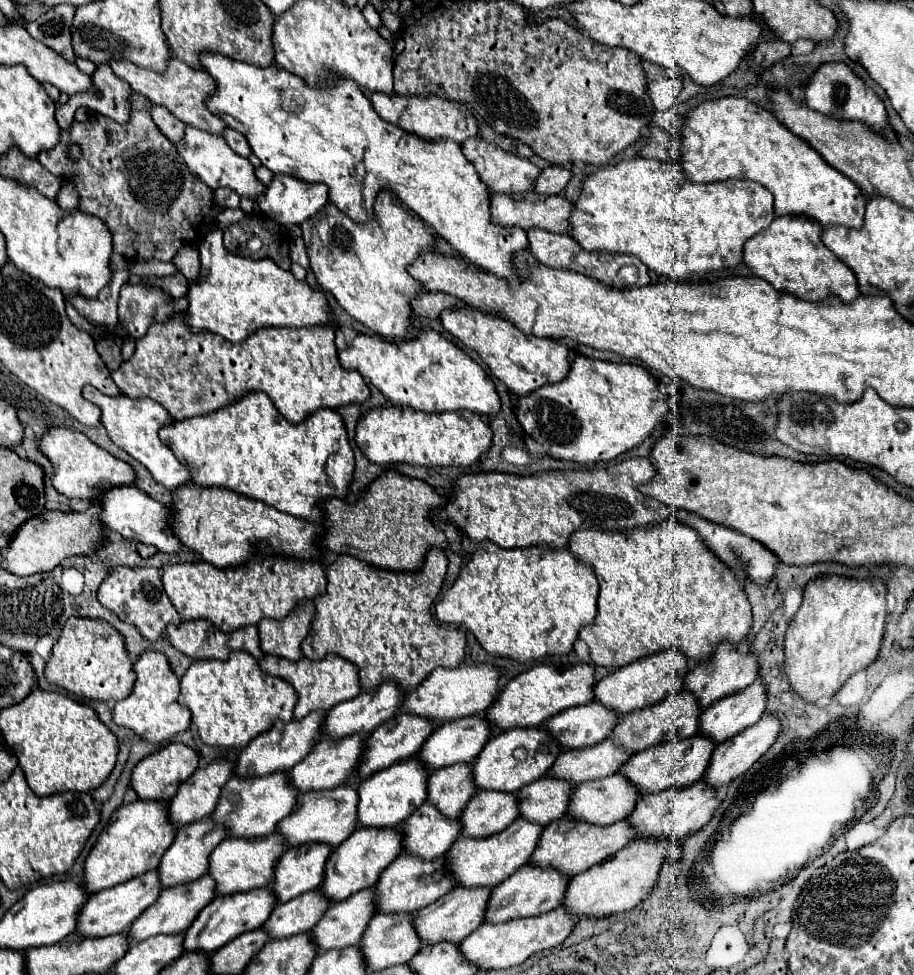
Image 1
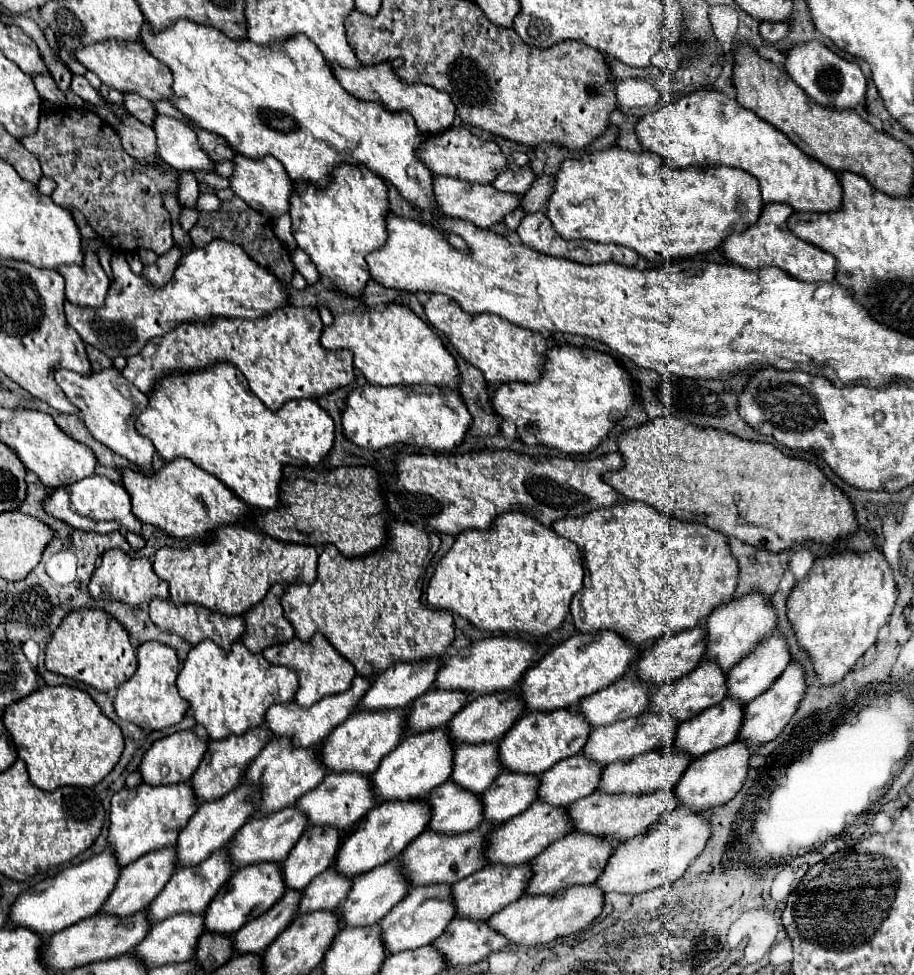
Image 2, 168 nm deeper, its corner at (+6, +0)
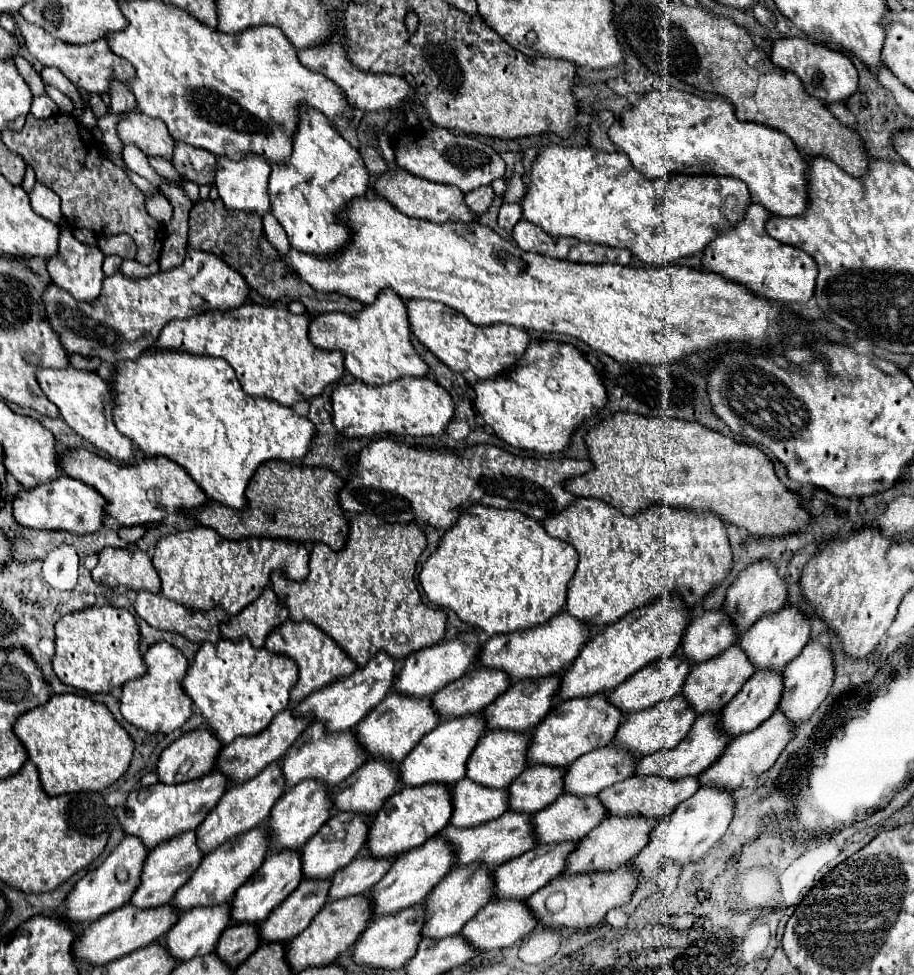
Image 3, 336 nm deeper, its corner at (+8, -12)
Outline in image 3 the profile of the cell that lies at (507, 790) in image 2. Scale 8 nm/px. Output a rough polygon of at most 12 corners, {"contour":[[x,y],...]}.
{"contour":[[527,766],[509,808],[543,810],[563,794],[565,770]]}

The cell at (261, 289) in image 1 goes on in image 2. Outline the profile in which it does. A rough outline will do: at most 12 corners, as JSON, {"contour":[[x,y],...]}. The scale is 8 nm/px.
{"contour":[[233,242],[181,258],[151,290],[111,256],[103,308],[67,324],[109,358],[179,324],[257,320],[289,292]]}

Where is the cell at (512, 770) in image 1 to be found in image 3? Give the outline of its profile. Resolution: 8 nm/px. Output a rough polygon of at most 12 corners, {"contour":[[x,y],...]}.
{"contour":[[603,692],[561,700],[527,760],[567,768],[613,742],[623,720]]}

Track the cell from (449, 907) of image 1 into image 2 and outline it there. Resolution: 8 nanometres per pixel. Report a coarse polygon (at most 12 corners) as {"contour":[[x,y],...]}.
{"contour":[[487,866],[451,888],[455,918],[485,922],[523,894],[529,870]]}

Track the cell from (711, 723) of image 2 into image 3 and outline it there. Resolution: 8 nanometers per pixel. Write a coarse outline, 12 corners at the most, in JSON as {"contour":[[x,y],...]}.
{"contour":[[753,674],[721,710],[733,738],[755,730],[777,708],[781,674]]}

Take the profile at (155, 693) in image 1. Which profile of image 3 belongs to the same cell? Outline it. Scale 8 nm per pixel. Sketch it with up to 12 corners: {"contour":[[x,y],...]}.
{"contour":[[169,642],[123,686],[121,714],[169,734],[193,714],[181,680],[189,660]]}

